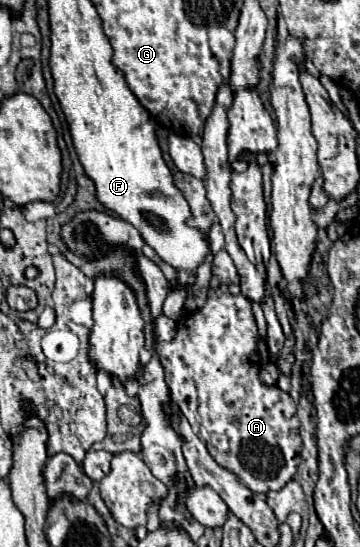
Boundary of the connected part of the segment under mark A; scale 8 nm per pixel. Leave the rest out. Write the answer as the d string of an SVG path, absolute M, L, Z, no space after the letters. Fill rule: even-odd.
M218 287L208 289L208 299L202 309L196 309L180 319L174 339L170 343L156 343L158 359L164 367L166 385L176 399L180 411L188 417L188 411L202 417L200 439L206 443L212 459L232 471L238 481L254 493L280 491L296 473L302 457L300 419L296 415L296 403L280 387L268 387L260 381L260 359L256 353L258 329L252 313L252 303L242 295L224 293Z

